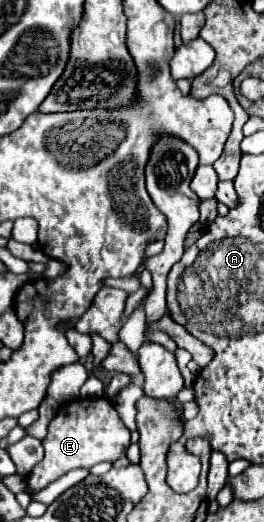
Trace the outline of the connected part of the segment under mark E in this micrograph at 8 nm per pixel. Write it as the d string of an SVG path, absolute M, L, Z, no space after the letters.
M76 399L68 405L64 405L58 415L48 425L48 435L42 441L44 445L44 459L32 469L28 477L30 495L38 493L40 489L48 487L58 477L66 475L72 469L90 469L96 463L102 461L116 461L126 455L126 449L130 447L130 431L122 423L118 411L114 405L104 399Z

